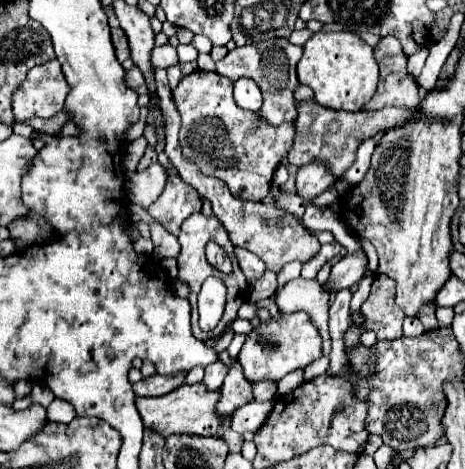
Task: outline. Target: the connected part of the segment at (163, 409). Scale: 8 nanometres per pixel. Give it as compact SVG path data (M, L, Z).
M204 383L196 385L182 385L176 391L162 395L162 397L138 397L136 407L144 419L146 427L160 431L162 435L172 433L186 433L186 435L216 435L222 429L224 417L216 411L216 403L220 401L220 391L208 391Z

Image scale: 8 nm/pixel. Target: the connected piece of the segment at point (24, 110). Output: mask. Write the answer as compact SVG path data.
M56 59L32 67L12 99L14 119L24 123L32 117L52 117L60 113L68 91L68 83Z

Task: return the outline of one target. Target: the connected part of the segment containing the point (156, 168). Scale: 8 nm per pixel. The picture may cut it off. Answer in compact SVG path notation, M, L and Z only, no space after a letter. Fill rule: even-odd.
M154 163L148 169L128 177L126 189L128 189L130 201L138 203L142 209L148 209L150 203L160 197L160 191L164 189L166 179L168 179L168 173L160 163Z

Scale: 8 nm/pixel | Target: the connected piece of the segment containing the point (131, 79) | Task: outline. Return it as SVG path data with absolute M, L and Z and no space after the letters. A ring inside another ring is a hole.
M132 67L132 69L126 71L126 83L128 83L128 87L132 87L138 93L148 93L146 79L144 79L144 75L142 75L142 71L138 67Z

